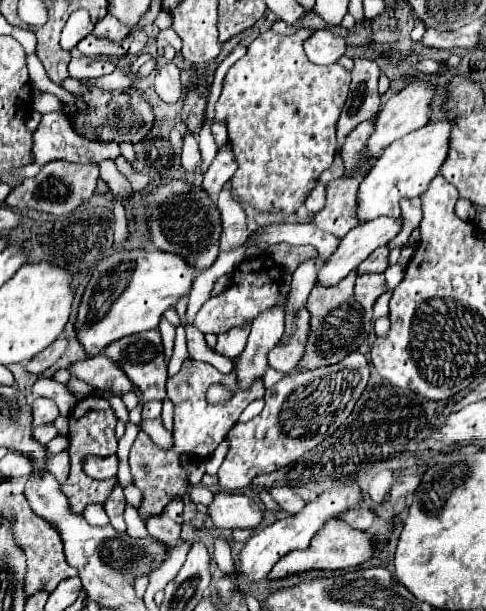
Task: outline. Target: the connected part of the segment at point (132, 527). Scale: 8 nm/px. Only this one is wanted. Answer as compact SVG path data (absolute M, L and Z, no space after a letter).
M129 503L125 505L125 523L127 523L127 531L125 533L129 537L133 537L133 539L143 539L143 537L149 535L145 525L143 525L143 521L141 521L141 517L139 517L139 513Z

